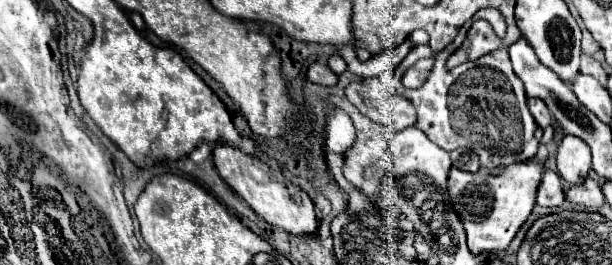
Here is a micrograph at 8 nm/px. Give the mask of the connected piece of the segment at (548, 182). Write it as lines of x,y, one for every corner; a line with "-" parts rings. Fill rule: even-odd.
544,169
538,193
536,193
536,203
544,205
544,207
554,207
554,205
562,205
564,203
564,193
562,193
562,183
560,183
560,175
556,171

